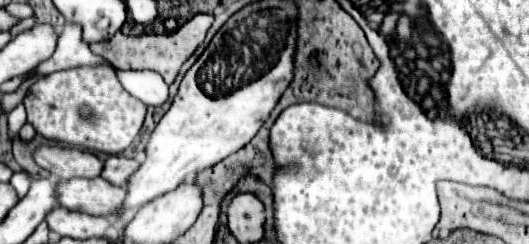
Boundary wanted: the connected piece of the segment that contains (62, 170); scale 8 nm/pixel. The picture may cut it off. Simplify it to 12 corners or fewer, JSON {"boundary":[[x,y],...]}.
{"boundary":[[40,147],[36,163],[58,175],[98,177],[104,163],[86,149]]}

